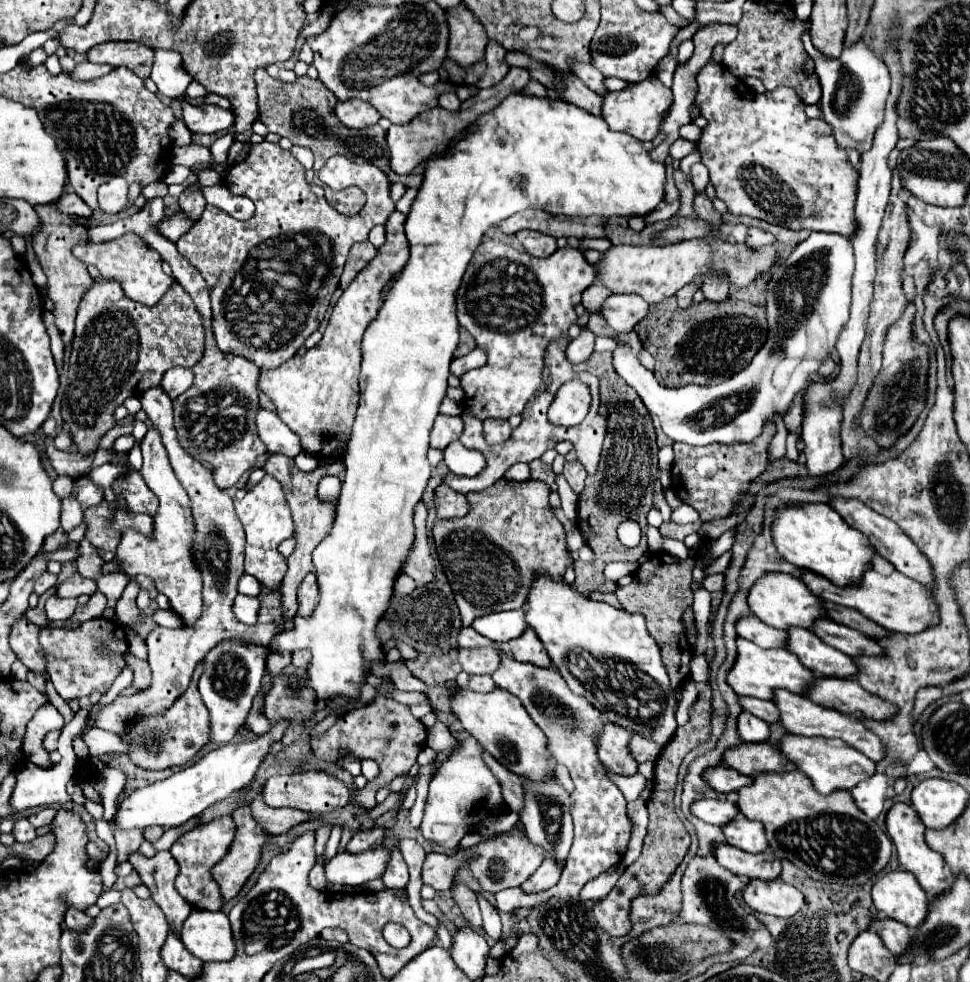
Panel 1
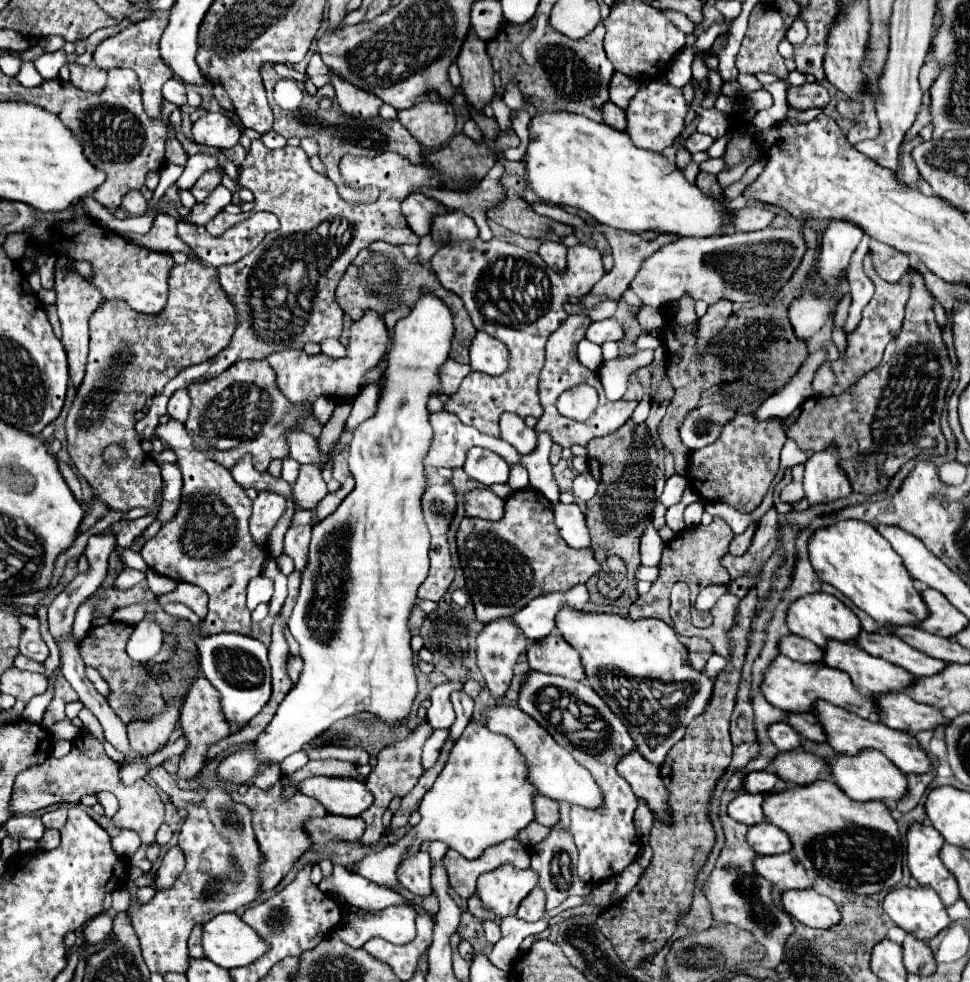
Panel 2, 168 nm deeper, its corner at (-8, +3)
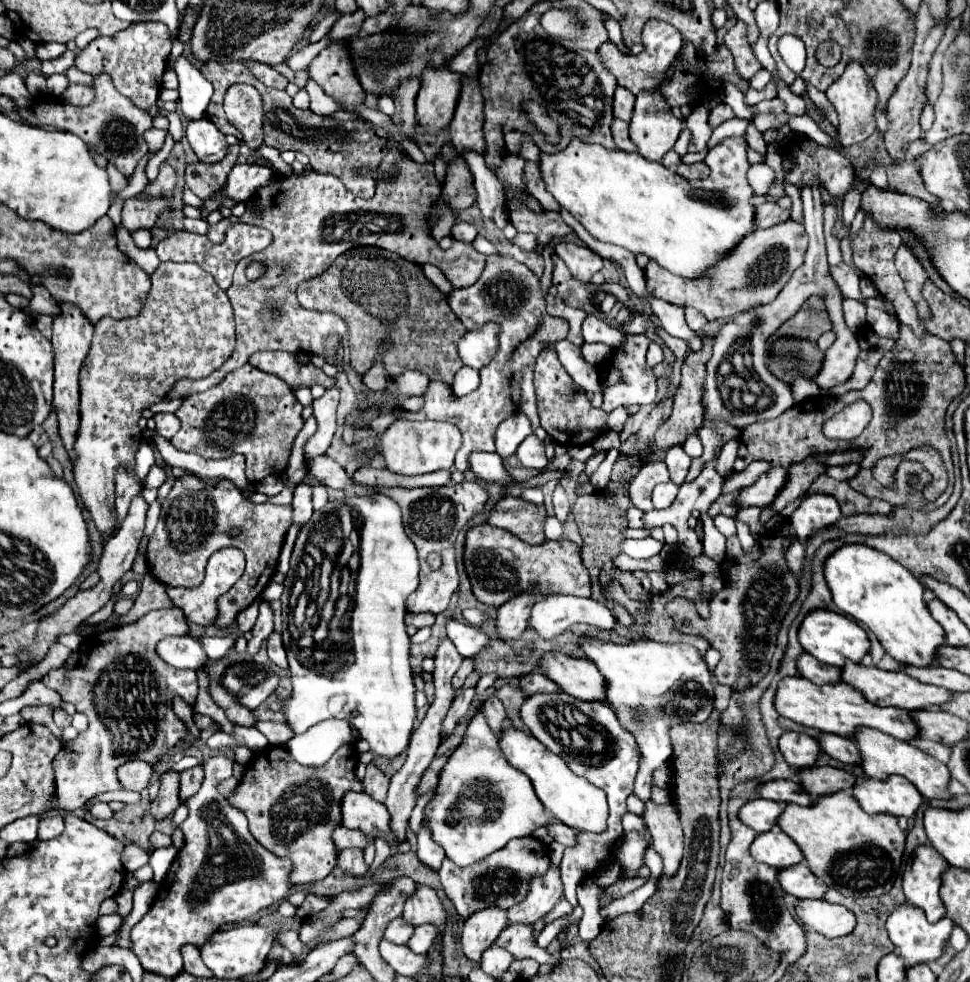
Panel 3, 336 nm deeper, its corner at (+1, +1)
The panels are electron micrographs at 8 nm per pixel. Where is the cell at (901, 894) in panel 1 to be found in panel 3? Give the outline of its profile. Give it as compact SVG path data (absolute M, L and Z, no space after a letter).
M902 903L900 907L894 907L894 911L886 919L886 931L892 939L892 943L900 947L900 955L906 959L908 965L928 963L928 961L938 959L942 955L944 943L950 937L952 925L954 923L948 917L940 919L938 923L928 923L926 915L922 915L922 911L918 911L918 907L910 905L910 903Z

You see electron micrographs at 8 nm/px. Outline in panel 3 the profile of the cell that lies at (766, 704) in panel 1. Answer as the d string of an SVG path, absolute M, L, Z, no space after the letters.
M820 733L818 745L824 753L828 753L834 759L840 759L842 763L850 763L850 765L858 763L858 749L856 749L854 741L848 737L840 737L840 735L832 735L832 733Z

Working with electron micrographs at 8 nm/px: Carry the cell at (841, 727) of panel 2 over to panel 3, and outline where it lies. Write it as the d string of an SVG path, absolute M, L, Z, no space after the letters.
M858 727L858 731L854 733L854 743L860 751L860 765L864 769L864 773L868 777L876 777L876 779L884 779L888 775L902 775L906 777L926 799L948 799L950 793L946 791L946 783L950 779L948 767L934 759L932 755L924 753L922 749L918 749L916 745L910 745L906 741L894 739L886 733L880 733L876 729L868 729L868 727Z

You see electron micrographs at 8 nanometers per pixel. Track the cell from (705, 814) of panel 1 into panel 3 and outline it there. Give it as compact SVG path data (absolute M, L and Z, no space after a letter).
M754 799L740 807L738 819L742 819L742 823L752 827L754 831L764 833L776 825L780 813L782 813L782 803L768 799Z

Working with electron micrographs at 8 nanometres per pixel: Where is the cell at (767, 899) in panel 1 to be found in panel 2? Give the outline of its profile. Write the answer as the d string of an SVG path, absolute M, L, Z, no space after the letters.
M815 889L785 891L783 905L793 919L815 929L831 929L841 921L839 907Z

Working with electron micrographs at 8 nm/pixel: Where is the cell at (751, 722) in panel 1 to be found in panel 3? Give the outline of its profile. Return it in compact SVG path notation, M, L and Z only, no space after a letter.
M786 733L786 735L782 735L778 739L778 749L794 769L816 765L816 759L820 755L820 747L818 747L816 739L812 739L806 733Z

